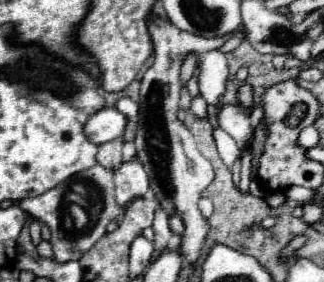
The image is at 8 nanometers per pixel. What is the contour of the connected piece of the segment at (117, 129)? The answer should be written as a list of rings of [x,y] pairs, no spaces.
[[[103,108],[85,122],[83,132],[87,134],[87,138],[91,138],[91,142],[105,144],[123,136],[125,124],[127,120],[117,108]]]

